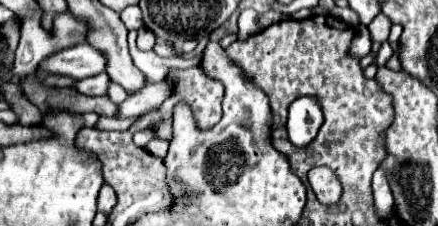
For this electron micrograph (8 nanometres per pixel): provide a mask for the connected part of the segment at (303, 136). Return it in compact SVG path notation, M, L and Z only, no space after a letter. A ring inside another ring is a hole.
M296 99L290 105L288 113L288 139L296 147L306 147L318 133L318 127L322 125L322 111L316 103L316 99Z

